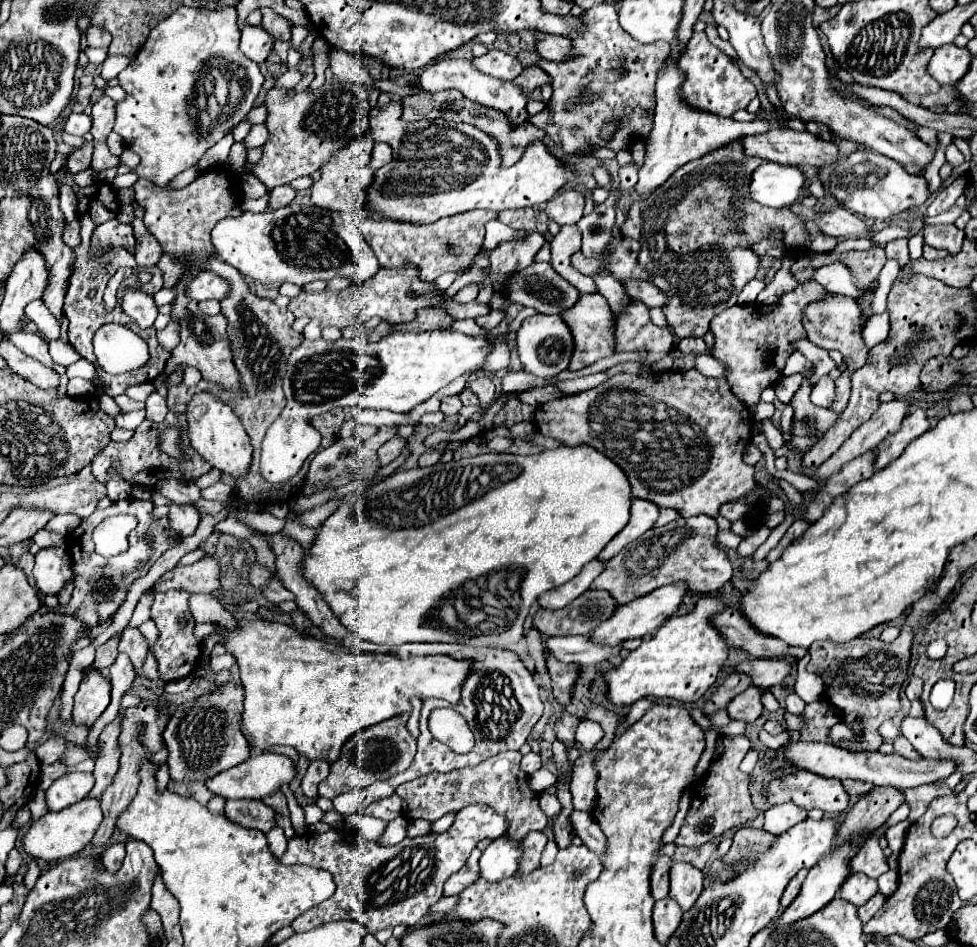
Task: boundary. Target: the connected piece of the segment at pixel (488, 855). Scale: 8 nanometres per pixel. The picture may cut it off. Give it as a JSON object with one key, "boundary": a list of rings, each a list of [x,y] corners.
{"boundary":[[[505,836],[493,840],[479,860],[481,878],[485,878],[487,882],[499,882],[503,878],[509,878],[517,870],[517,860],[517,840],[509,840]]]}

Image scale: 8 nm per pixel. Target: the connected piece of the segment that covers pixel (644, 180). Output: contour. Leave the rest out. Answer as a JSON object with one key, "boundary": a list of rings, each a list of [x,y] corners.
{"boundary":[[[667,58],[667,64],[657,80],[657,106],[655,106],[653,130],[645,140],[645,162],[639,168],[639,182],[635,184],[635,194],[639,196],[651,194],[685,162],[695,160],[715,148],[721,148],[739,136],[757,136],[769,132],[771,128],[769,120],[759,118],[753,122],[737,122],[733,118],[713,116],[685,106],[685,102],[681,102],[681,96],[677,94],[681,82],[683,82],[683,74],[677,70],[677,64],[671,58]]]}

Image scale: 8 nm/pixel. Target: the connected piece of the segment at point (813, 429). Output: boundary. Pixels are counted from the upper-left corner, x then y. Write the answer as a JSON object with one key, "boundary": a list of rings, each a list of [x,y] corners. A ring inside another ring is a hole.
{"boundary":[[[807,374],[803,378],[801,388],[795,392],[795,396],[791,398],[791,406],[793,406],[793,434],[795,436],[813,436],[819,432],[827,432],[837,418],[841,416],[835,410],[829,408],[817,408],[811,404],[809,400],[809,390],[813,388],[811,384],[811,374]],[[823,426],[823,430],[821,430]]]}

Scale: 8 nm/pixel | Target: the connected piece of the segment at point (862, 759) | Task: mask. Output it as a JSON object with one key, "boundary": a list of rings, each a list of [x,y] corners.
{"boundary":[[[791,742],[785,746],[785,758],[795,766],[795,768],[803,768],[809,772],[815,772],[819,776],[825,778],[837,778],[837,780],[845,780],[845,778],[853,778],[853,780],[865,780],[871,782],[875,786],[895,786],[895,788],[915,788],[921,784],[931,784],[939,778],[949,776],[951,772],[955,772],[955,762],[943,760],[943,762],[935,762],[935,760],[907,760],[899,754],[881,754],[881,752],[869,752],[869,754],[857,754],[851,750],[843,750],[835,744],[829,742]]]}

